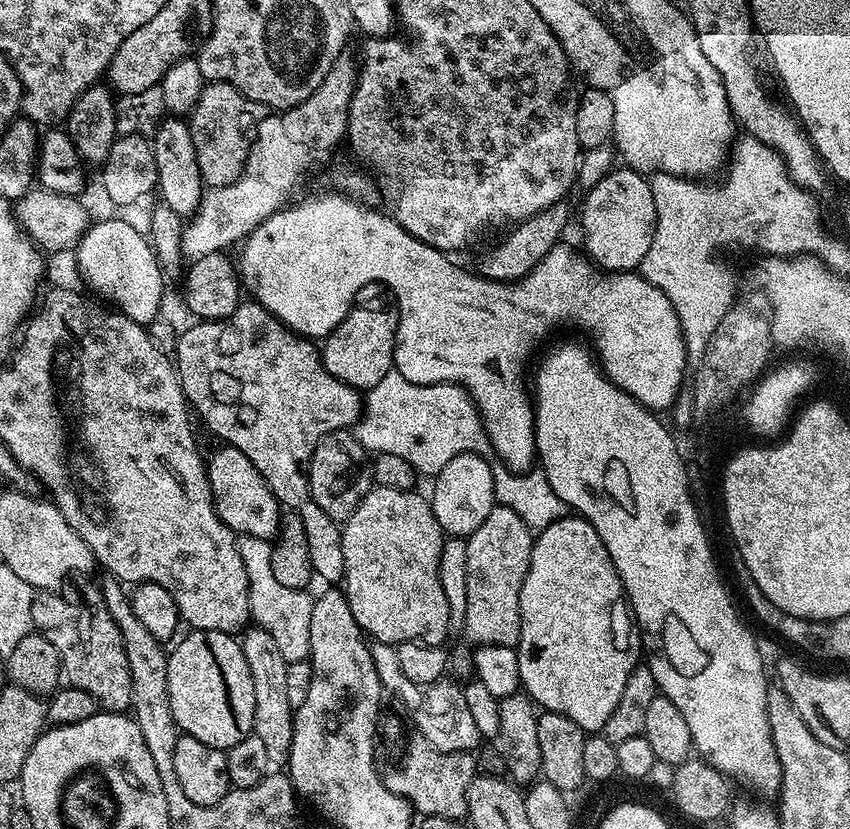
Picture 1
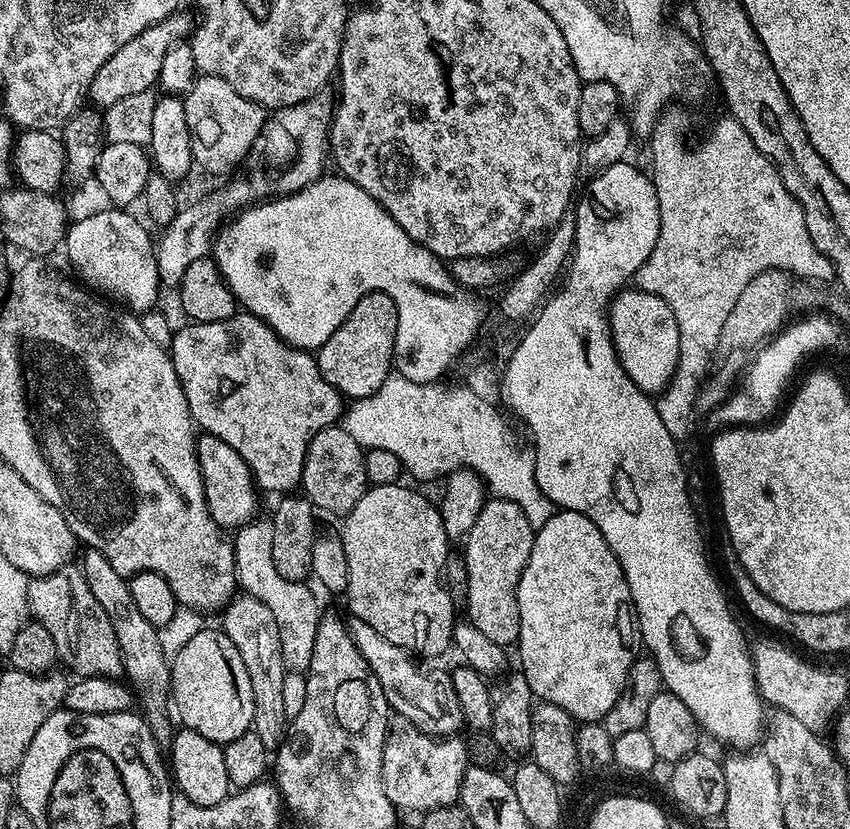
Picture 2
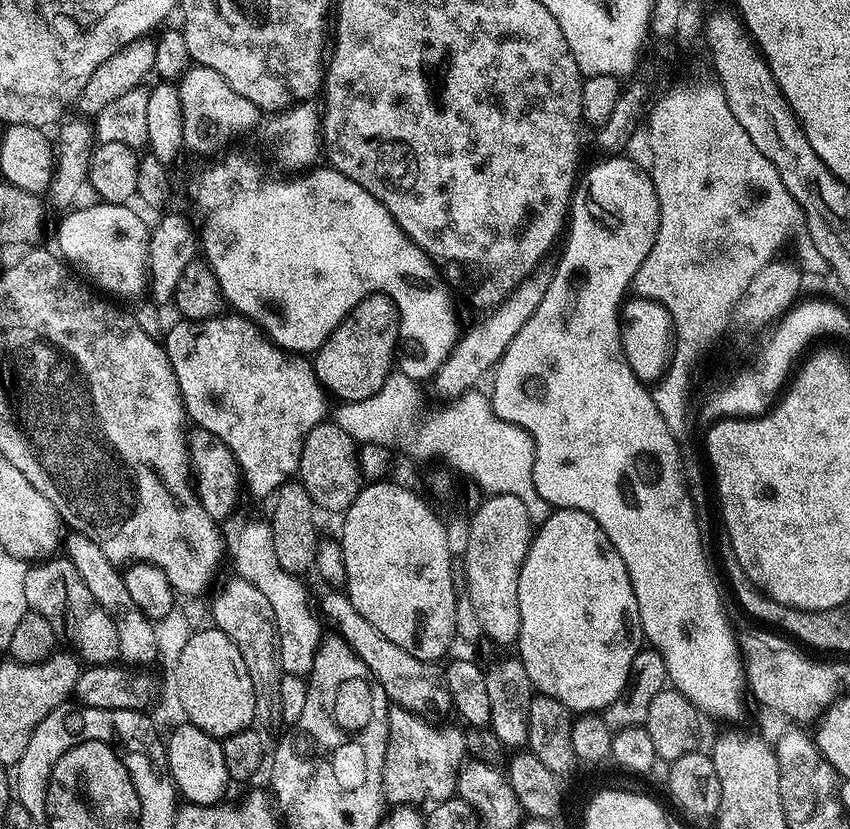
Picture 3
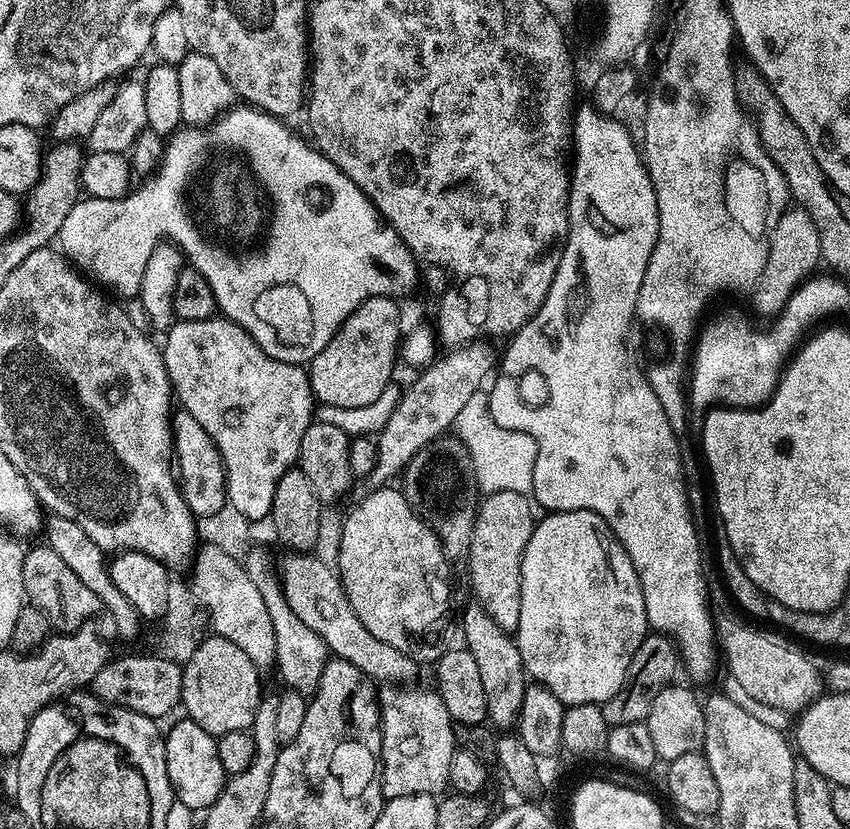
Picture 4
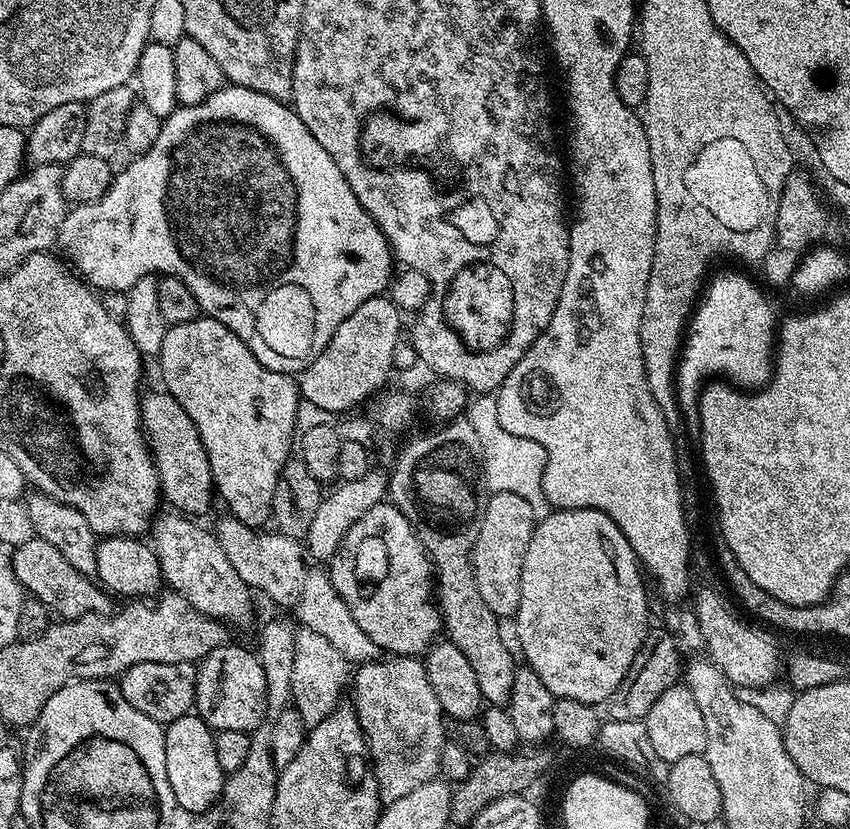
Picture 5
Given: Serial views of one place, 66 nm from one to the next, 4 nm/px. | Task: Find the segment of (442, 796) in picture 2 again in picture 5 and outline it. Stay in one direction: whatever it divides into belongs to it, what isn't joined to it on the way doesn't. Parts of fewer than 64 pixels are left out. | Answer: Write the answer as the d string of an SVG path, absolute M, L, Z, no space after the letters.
M388 654L359 665L355 671L351 703L364 731L364 739L368 742L368 754L374 765L381 801L385 805L393 804L398 798L410 794L410 790L425 784L427 780L437 779L440 772L440 755L446 743L446 717L440 708L438 694L434 694L434 686L430 686L423 659Z

